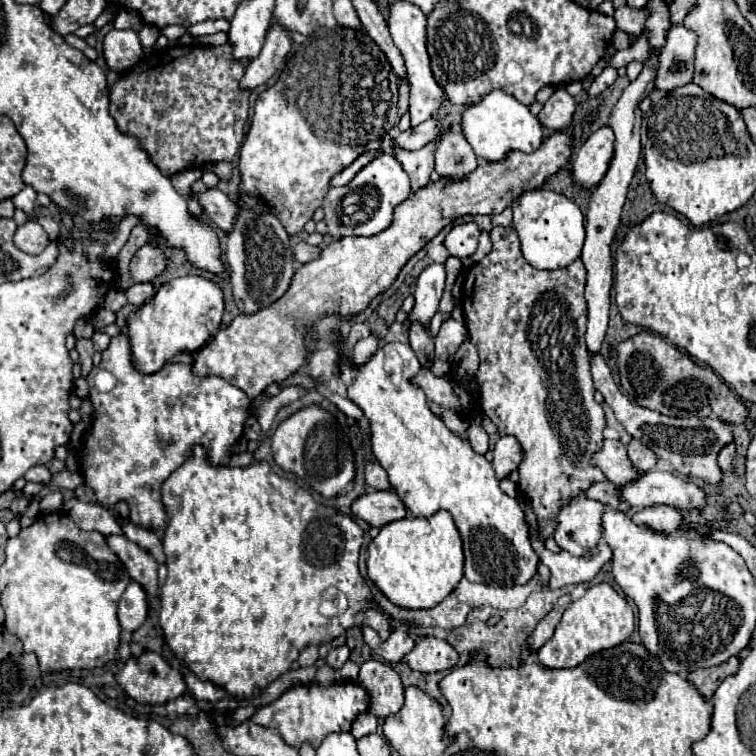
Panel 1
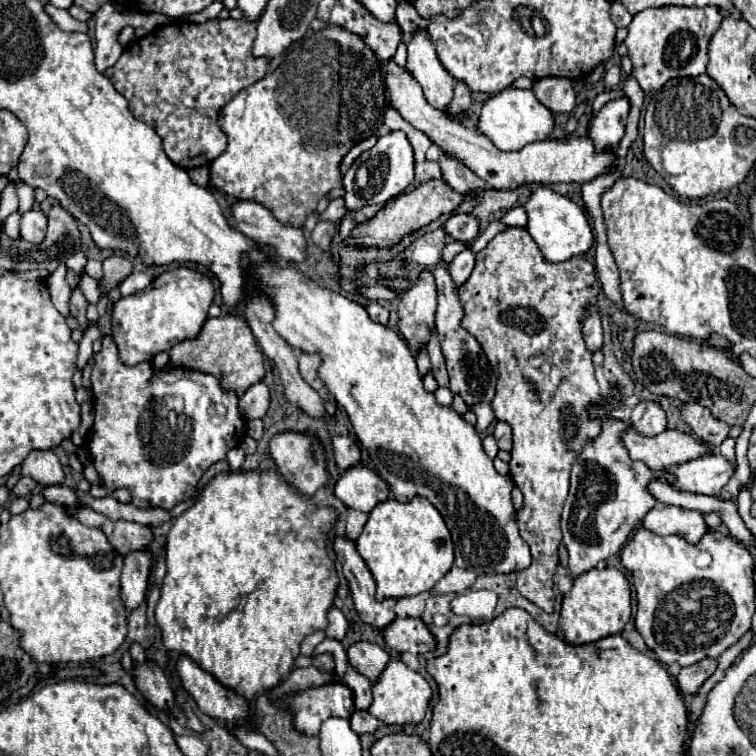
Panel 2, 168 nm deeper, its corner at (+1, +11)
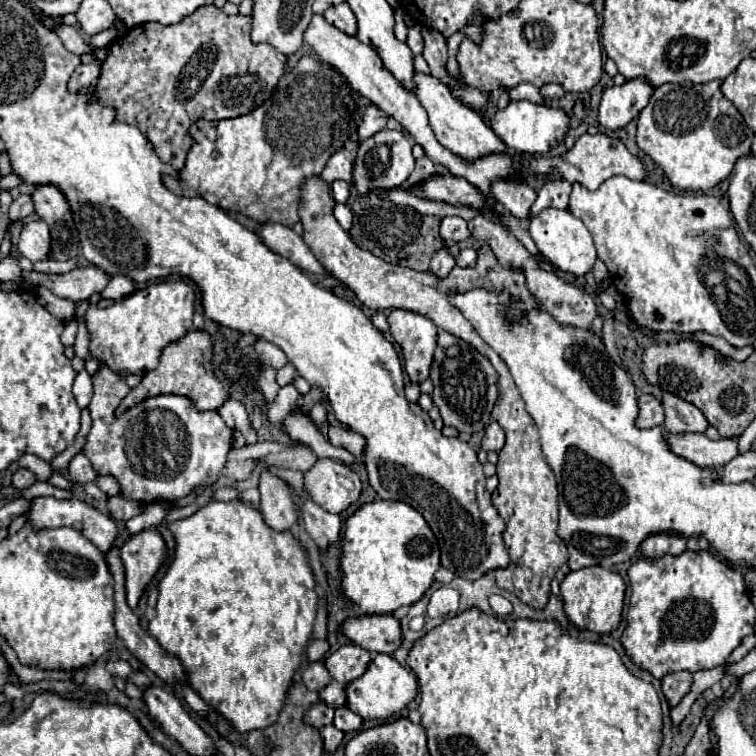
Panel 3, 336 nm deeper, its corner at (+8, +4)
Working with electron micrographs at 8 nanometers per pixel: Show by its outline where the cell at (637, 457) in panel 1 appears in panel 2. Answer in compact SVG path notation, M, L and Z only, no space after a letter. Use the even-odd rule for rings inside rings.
M643 400L631 412L631 424L639 434L655 436L667 428L667 416L659 402Z

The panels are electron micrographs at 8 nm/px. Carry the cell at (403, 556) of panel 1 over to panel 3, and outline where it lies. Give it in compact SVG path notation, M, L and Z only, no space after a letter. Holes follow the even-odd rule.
M374 501L362 505L352 517L348 517L342 537L340 569L346 597L352 599L364 613L394 613L402 605L414 605L430 589L434 573L440 569L440 549L432 529L414 507L402 501Z

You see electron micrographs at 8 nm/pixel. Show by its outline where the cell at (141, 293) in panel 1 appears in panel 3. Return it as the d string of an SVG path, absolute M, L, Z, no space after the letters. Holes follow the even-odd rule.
M116 275L116 277L110 279L106 289L102 291L102 297L118 301L118 299L128 297L130 293L134 293L134 283L128 277L124 277L124 275Z

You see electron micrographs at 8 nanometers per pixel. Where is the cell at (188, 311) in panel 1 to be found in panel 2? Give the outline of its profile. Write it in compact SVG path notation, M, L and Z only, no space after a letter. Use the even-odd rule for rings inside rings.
M177 268L177 270L169 270L163 272L151 286L151 290L143 290L131 296L123 296L117 302L113 302L111 308L111 338L117 344L119 350L119 358L123 364L127 366L135 366L139 362L149 362L153 360L153 356L157 352L165 352L171 350L175 344L195 338L203 326L203 322L207 320L207 310L213 302L213 284L207 276L203 276L197 270L191 268Z

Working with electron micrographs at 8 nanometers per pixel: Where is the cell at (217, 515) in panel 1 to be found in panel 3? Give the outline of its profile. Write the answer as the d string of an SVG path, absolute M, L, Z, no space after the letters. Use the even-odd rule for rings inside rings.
M234 499L228 503L220 503L220 501L210 501L206 507L198 509L194 515L176 521L170 525L170 531L174 535L176 541L176 549L174 549L174 559L166 571L166 575L162 577L160 585L158 585L158 603L156 603L156 619L150 621L148 631L156 637L156 641L160 643L160 647L172 655L176 655L182 665L188 671L188 681L190 687L194 691L198 691L198 695L218 713L222 713L240 733L252 731L252 729L264 729L270 727L276 717L278 711L282 709L282 701L284 701L284 693L292 683L292 675L296 671L296 667L300 665L302 653L308 645L308 639L312 635L312 627L316 621L316 611L318 611L318 595L314 591L316 581L314 581L314 573L310 569L308 563L308 551L300 545L300 541L290 533L290 531L274 531L264 523L262 513L252 507L250 503L242 501L242 499Z

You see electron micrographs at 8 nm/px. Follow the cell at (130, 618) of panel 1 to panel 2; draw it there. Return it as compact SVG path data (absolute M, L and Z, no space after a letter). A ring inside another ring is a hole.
M129 552L129 556L125 556L121 574L121 598L129 610L135 610L145 600L151 560L151 552Z

